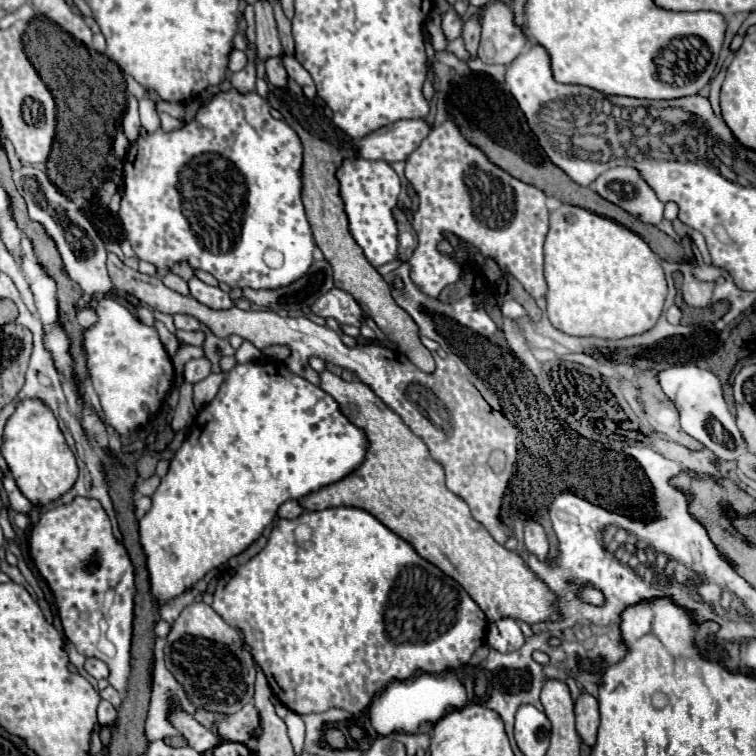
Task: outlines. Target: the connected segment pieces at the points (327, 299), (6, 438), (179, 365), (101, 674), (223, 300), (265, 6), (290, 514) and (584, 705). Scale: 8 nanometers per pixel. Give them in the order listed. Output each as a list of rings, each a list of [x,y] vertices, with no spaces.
[[[331,288],[327,294],[323,294],[313,304],[313,312],[321,318],[335,318],[341,324],[361,326],[361,322],[363,322],[359,304],[353,300],[351,294],[339,290],[339,288]]]
[[[37,398],[21,400],[9,416],[3,432],[1,454],[21,492],[33,504],[47,504],[65,494],[77,480],[75,454],[65,442],[53,412]]]
[[[179,344],[177,352],[173,354],[175,370],[181,374],[185,362],[187,362],[189,358],[199,358],[199,356],[203,356],[203,348],[199,348],[199,346],[191,346],[191,344]]]
[[[87,658],[87,662],[85,662],[85,670],[87,670],[93,678],[97,678],[97,680],[109,676],[109,668],[107,668],[107,664],[101,662],[101,660],[97,660],[97,658]]]
[[[193,276],[187,284],[189,284],[189,294],[191,294],[195,300],[199,300],[201,304],[205,304],[205,306],[209,306],[209,308],[213,308],[213,310],[225,310],[225,308],[233,306],[229,294],[223,292],[221,288],[217,288],[217,286],[209,286],[209,284],[201,282],[201,280],[195,278],[195,276]]]
[[[255,2],[255,46],[261,60],[279,56],[281,54],[281,42],[277,34],[277,24],[273,18],[273,6],[271,2]]]
[[[289,500],[279,508],[279,518],[297,518],[305,512],[305,508],[297,500]]]
[[[583,692],[575,702],[575,722],[581,740],[593,746],[597,738],[597,726],[599,726],[599,706],[597,700],[587,692]]]

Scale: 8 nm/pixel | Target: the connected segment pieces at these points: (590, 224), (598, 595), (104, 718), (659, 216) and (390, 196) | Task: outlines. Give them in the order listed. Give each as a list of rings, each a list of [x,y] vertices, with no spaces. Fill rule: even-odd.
[[[561,204],[549,212],[549,234],[545,238],[545,280],[549,286],[549,320],[555,328],[571,336],[625,338],[643,334],[659,320],[667,296],[661,260],[641,236],[609,218],[571,204]]]
[[[589,584],[581,586],[581,588],[579,588],[579,592],[577,592],[577,596],[579,596],[583,602],[593,604],[593,606],[603,606],[603,604],[605,604],[605,594],[603,594],[601,590],[597,590],[597,588],[593,588],[593,586],[589,586]]]
[[[103,698],[99,702],[97,714],[99,714],[99,724],[101,726],[113,726],[113,718],[117,718],[117,710],[111,706],[111,702],[107,702]]]
[[[611,168],[603,172],[591,188],[601,194],[601,198],[621,206],[647,224],[659,224],[663,220],[663,202],[633,168]]]
[[[347,158],[337,168],[339,180],[339,196],[345,204],[345,214],[349,220],[349,234],[363,250],[367,262],[371,266],[381,266],[397,258],[397,222],[393,216],[393,208],[399,198],[399,176],[385,160],[365,160],[365,158]]]

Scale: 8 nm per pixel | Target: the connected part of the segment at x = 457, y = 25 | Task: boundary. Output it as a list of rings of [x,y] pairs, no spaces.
[[[449,10],[445,16],[443,16],[443,32],[449,40],[455,40],[457,36],[461,36],[463,32],[463,20],[457,12]]]

